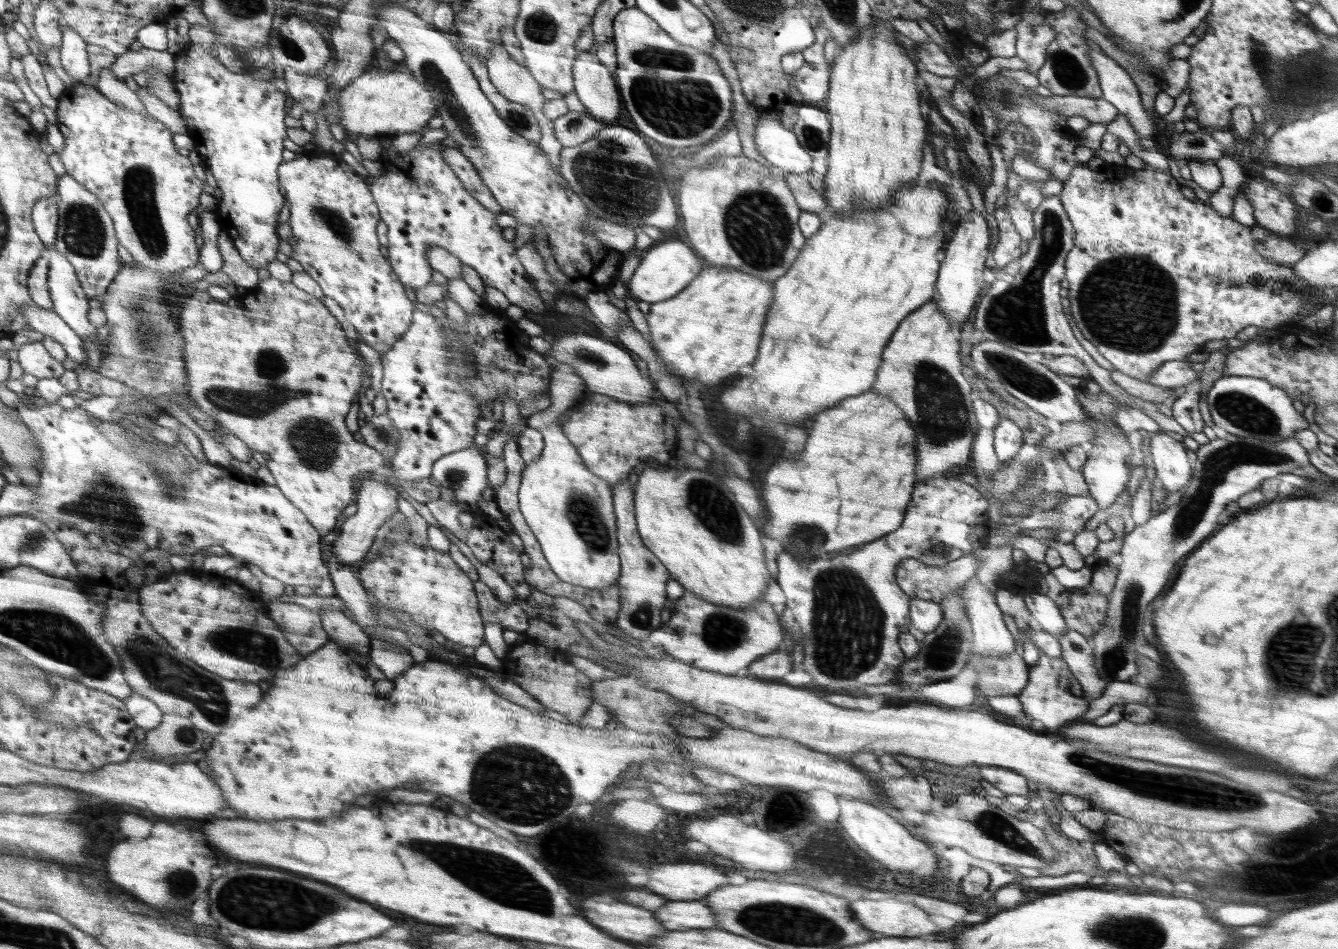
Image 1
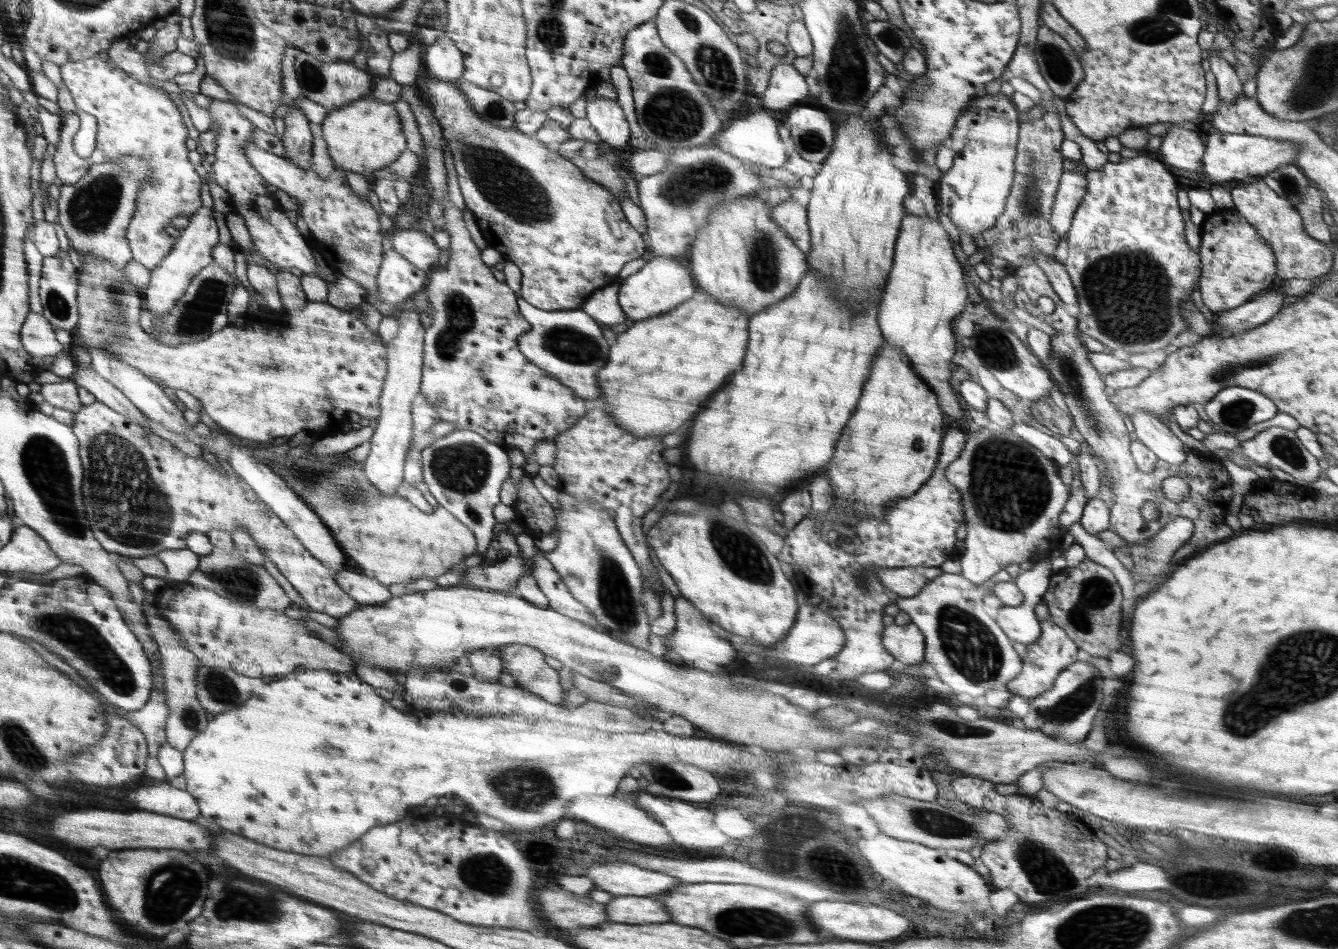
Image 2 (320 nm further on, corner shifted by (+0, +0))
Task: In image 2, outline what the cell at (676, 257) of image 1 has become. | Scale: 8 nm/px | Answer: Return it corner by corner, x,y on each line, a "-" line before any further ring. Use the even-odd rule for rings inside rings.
654,258
638,272
622,280
619,285
618,301
622,311
630,320
640,321
673,311
676,307
691,300
693,295
692,276
682,264
670,258

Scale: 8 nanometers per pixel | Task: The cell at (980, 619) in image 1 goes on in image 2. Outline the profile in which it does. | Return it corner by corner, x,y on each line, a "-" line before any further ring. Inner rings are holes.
980,428
966,435
964,450
948,465
945,475
950,484
960,491
963,523
966,525
965,548
957,556
961,562
959,573
970,582
981,585
1009,564
1022,564
1027,560
1042,562
1050,559
1052,552
1062,548
1062,538
1067,534
1067,529
1060,524
1059,516
1071,493
1062,483
1057,462
1014,436
1011,430

